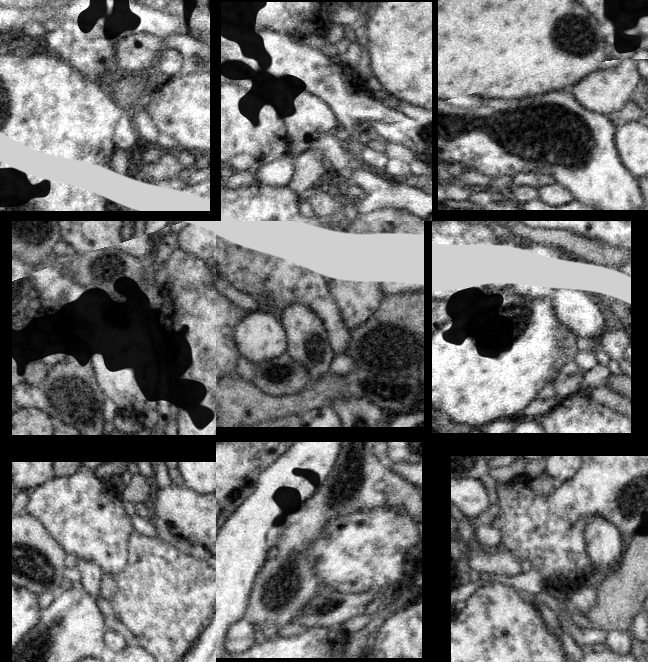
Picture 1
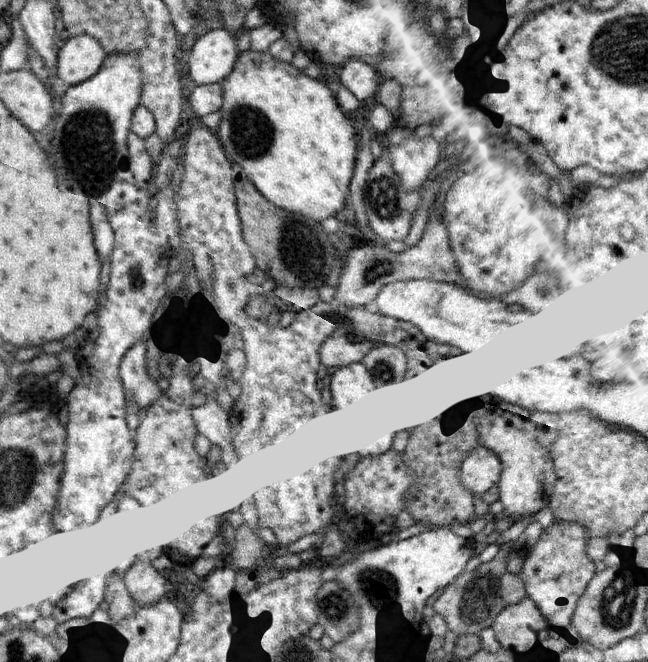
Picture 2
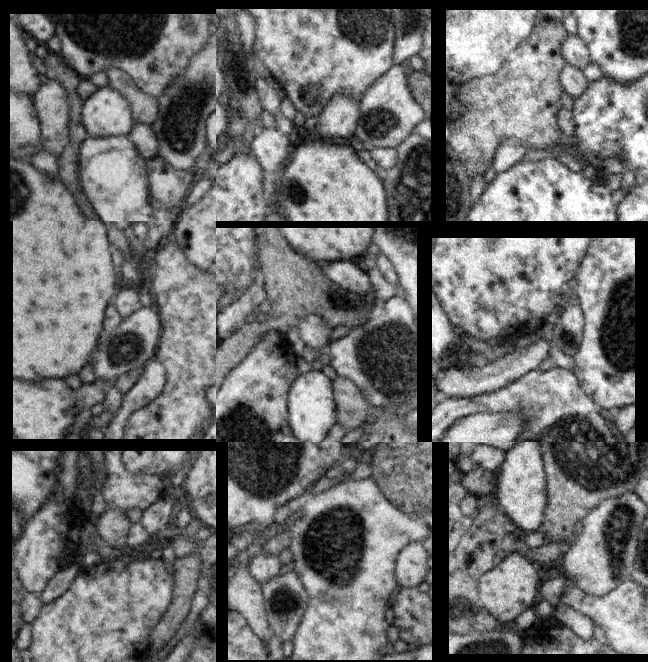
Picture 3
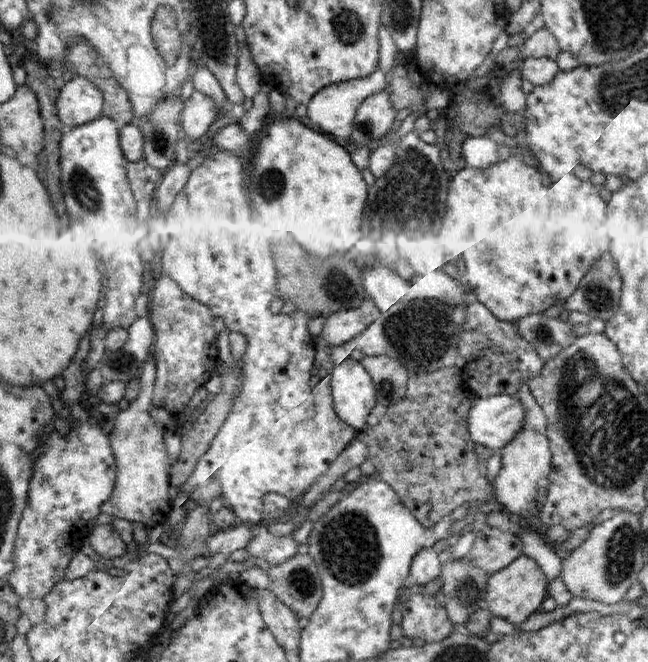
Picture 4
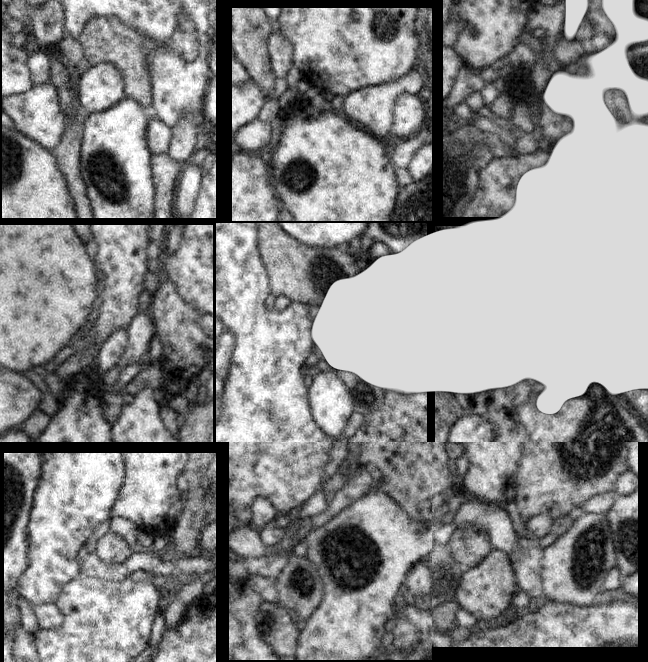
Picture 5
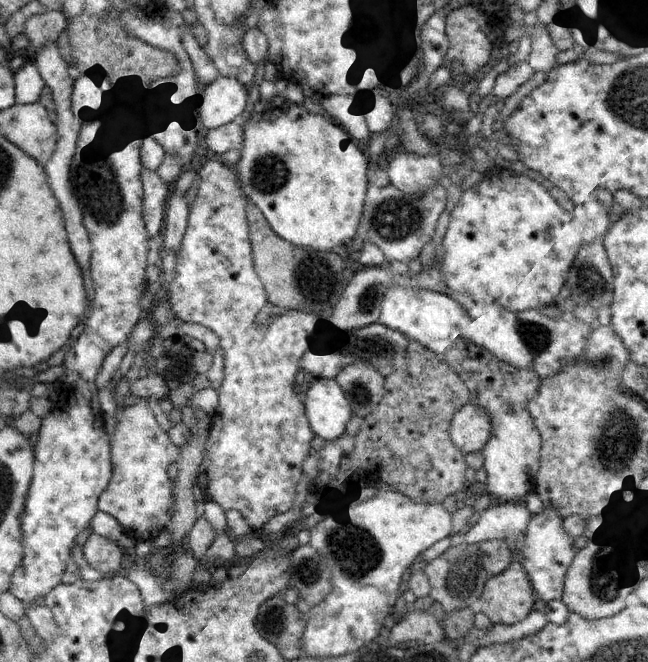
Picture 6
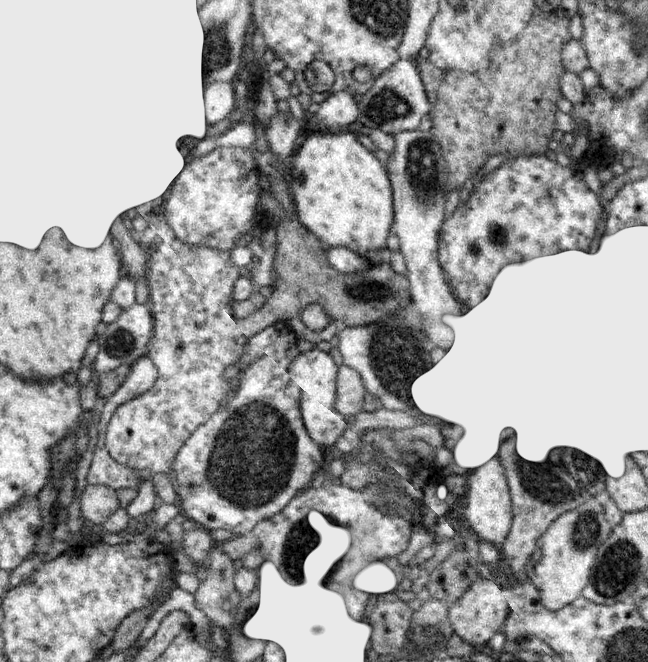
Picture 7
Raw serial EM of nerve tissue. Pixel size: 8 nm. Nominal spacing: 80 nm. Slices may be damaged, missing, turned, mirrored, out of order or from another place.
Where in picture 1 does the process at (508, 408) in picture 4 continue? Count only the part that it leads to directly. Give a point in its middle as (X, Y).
(208, 336)

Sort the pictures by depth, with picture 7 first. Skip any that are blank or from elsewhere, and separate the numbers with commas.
7, 3, 4, 5, 6, 2, 1

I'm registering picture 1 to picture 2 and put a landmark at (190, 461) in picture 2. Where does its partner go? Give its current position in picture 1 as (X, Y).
(225, 142)

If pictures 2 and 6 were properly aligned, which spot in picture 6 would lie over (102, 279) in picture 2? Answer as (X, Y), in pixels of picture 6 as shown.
(83, 301)

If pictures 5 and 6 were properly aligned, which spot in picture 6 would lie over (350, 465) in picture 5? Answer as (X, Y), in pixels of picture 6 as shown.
(328, 478)

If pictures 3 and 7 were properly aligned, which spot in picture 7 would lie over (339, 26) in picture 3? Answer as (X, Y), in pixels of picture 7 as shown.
(355, 10)

